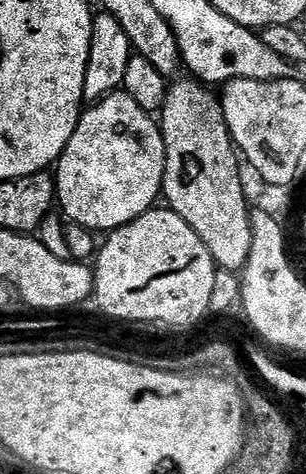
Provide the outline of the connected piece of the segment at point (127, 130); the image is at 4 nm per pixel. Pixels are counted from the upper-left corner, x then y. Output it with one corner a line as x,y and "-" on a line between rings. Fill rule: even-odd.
112,92
82,111
77,129
55,165
56,203
65,211
66,221
97,234
108,234
148,212
158,203
164,182
165,146
158,121
129,92

